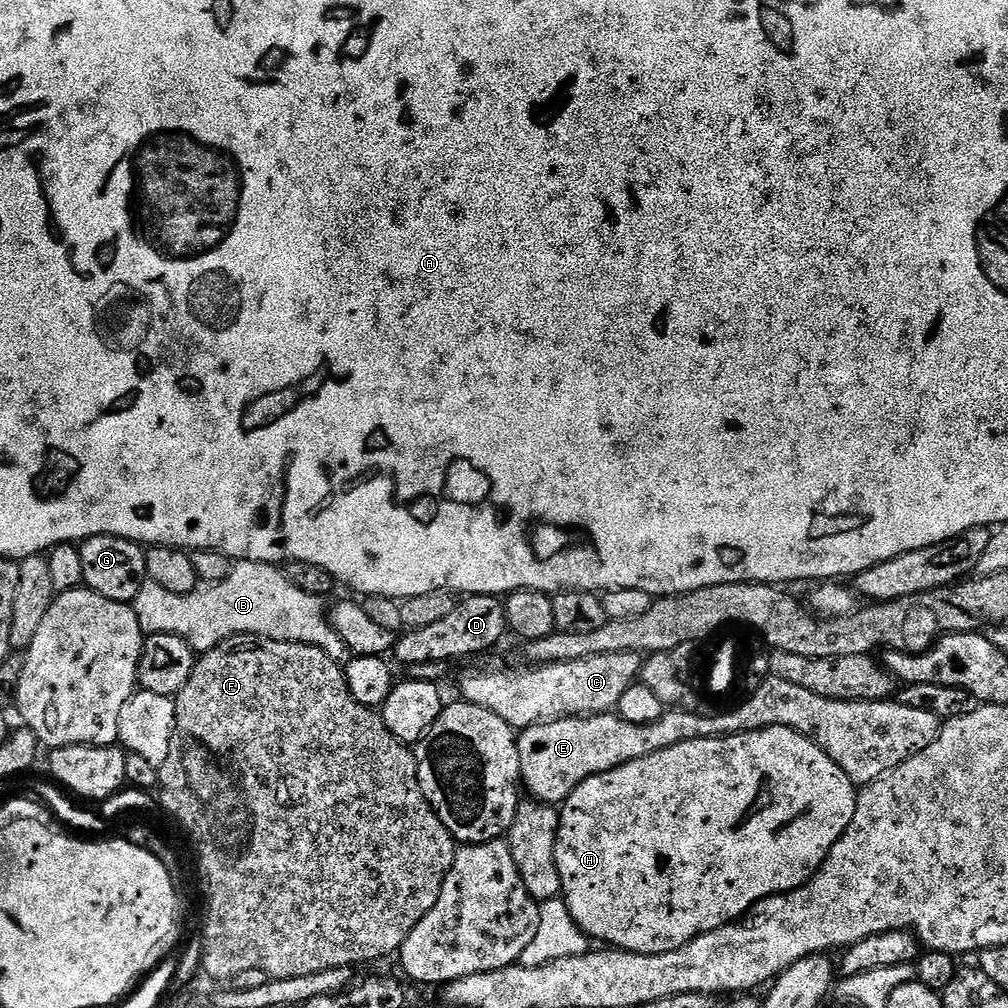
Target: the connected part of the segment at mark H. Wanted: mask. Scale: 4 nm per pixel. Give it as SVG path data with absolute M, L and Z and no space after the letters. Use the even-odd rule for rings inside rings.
M763 728L757 732L742 732L735 736L717 736L714 740L682 742L678 746L670 746L670 750L658 750L658 754L650 754L646 758L638 758L634 762L626 762L614 770L606 770L602 774L594 774L590 778L586 778L586 782L579 784L568 795L567 800L564 801L562 807L559 809L560 829L558 830L558 838L556 839L556 861L558 862L558 874L562 878L562 898L570 910L574 922L578 922L580 929L593 941L599 942L599 940L605 940L608 943L605 945L611 946L613 949L622 952L637 952L643 956L646 954L666 954L670 950L678 950L682 946L686 946L686 942L690 942L710 930L718 930L724 924L739 921L745 914L751 913L752 907L758 901L764 900L768 896L776 896L780 892L792 892L796 888L802 887L822 867L825 858L830 854L830 850L838 842L838 838L842 838L842 834L850 826L850 822L854 818L857 795L857 785L853 784L852 779L813 740L808 740L801 732L795 732L789 728Z

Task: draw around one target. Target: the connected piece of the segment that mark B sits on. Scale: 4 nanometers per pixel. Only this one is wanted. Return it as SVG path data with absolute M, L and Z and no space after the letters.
M242 560L233 563L231 574L222 582L198 586L190 594L170 594L158 582L147 579L131 606L140 629L148 636L174 634L198 654L209 652L232 636L264 636L278 642L309 644L340 662L349 650L332 629L330 612L324 604L321 597L298 590L287 571L277 565Z

